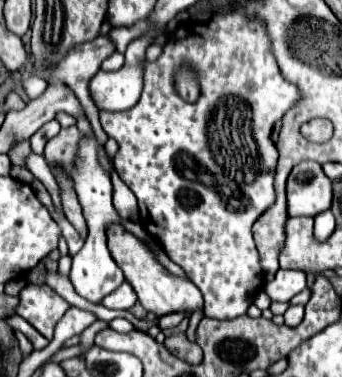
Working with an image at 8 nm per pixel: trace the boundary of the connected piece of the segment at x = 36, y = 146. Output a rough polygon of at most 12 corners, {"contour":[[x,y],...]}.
{"contour":[[55,119],[44,124],[31,138],[32,152],[42,155],[49,139],[61,129]]}

